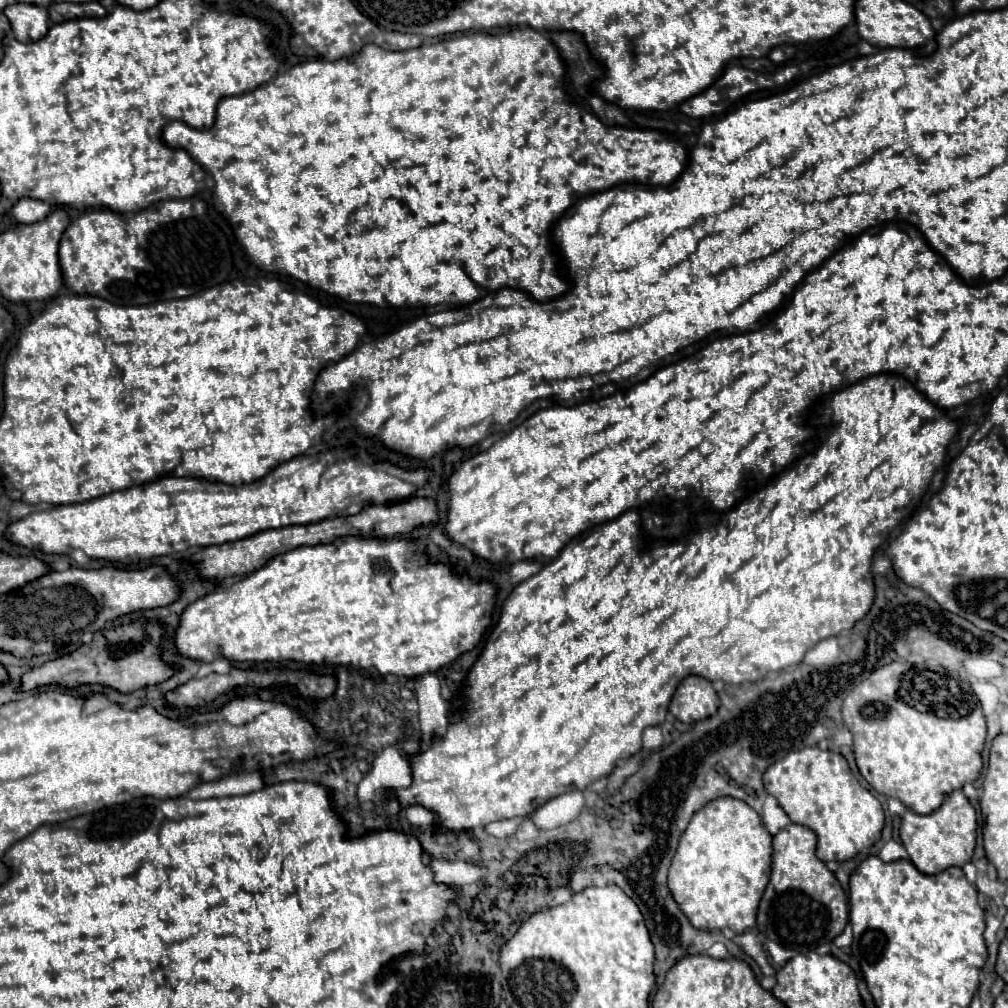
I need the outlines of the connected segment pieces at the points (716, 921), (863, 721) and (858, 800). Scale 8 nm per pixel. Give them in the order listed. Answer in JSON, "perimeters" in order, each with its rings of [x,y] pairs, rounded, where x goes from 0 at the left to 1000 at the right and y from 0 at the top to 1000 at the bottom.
{"perimeters":[[[[711,792],[688,808],[688,813],[676,827],[672,845],[664,861],[664,883],[676,905],[684,911],[689,921],[715,923],[725,921],[729,927],[745,923],[751,915],[751,899],[759,885],[765,867],[765,827],[757,819],[753,808],[737,794]]],[[[884,657],[846,683],[834,706],[846,728],[846,748],[854,770],[872,788],[892,792],[910,808],[924,808],[939,788],[965,776],[973,766],[977,710],[963,681],[943,669]]],[[[811,740],[787,744],[777,754],[773,754],[771,758],[765,758],[759,764],[757,778],[759,778],[759,784],[771,792],[773,800],[779,804],[779,808],[785,812],[785,815],[797,817],[811,827],[811,851],[816,855],[844,853],[856,841],[866,839],[874,831],[878,810],[876,810],[876,802],[874,802],[872,794],[846,772],[844,764],[840,760],[840,754],[830,746],[813,744]]]]}

